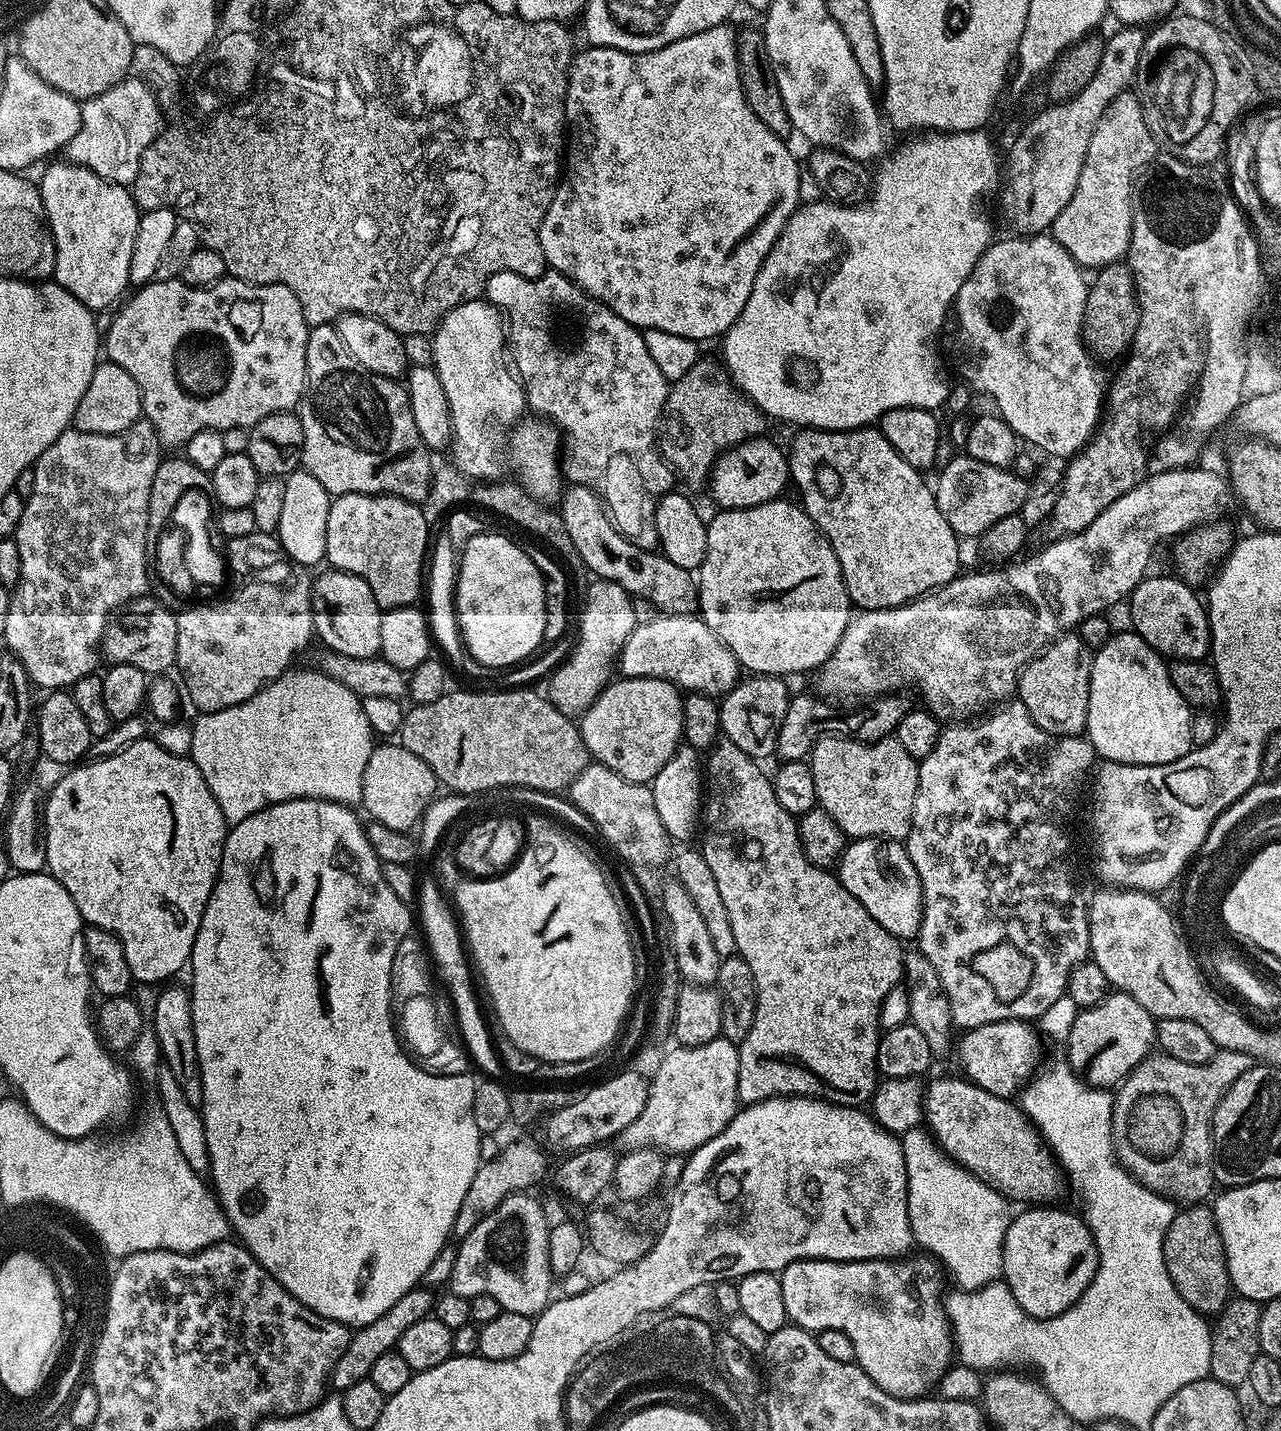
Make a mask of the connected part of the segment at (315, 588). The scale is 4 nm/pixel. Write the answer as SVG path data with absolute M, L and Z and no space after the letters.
M327 571L312 580L312 613L318 640L325 644L323 647L327 651L346 654L350 658L379 657L384 612L378 606L370 586L349 572Z

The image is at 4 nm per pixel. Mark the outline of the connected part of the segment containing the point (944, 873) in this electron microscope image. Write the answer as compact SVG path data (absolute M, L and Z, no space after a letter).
M1018 698L1009 699L999 708L1002 709L993 716L978 721L977 724L956 722L945 727L934 750L930 750L926 759L919 761L920 773L918 790L914 798L912 829L909 830L906 841L908 853L914 862L914 870L918 870L918 878L922 882L924 899L918 948L928 959L930 966L938 970L938 978L942 978L946 998L950 998L953 1025L960 1030L986 1026L990 1022L1003 1020L1035 1021L1043 1012L1050 1010L1050 1006L1054 1006L1054 1002L1058 1002L1060 996L1065 995L1068 978L1074 966L1084 963L1090 956L1088 906L1085 897L1080 897L1080 888L1076 885L1075 874L1072 873L1072 852L1068 849L1070 842L1064 837L1062 824L1066 814L1076 808L1076 799L1080 796L1080 783L1083 782L1084 775L1086 780L1097 763L1096 751L1083 735L1052 736L1039 728Z

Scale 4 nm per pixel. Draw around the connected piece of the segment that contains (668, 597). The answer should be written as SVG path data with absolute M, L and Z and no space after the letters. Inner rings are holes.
M581 483L563 489L558 511L562 522L566 522L566 534L570 534L570 542L574 542L574 550L578 550L584 568L592 571L593 577L622 586L631 597L654 602L661 613L670 616L695 613L698 608L698 584L693 573L682 566L674 566L674 562L659 551L640 549L630 542L606 515L601 493L595 487Z

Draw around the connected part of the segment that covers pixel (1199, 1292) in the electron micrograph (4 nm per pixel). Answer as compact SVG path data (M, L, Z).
M1200 1202L1181 1208L1184 1209L1181 1212L1179 1209L1173 1215L1164 1239L1166 1270L1170 1274L1170 1282L1174 1282L1174 1290L1178 1290L1178 1294L1190 1302L1192 1309L1205 1318L1212 1318L1224 1311L1234 1292L1216 1216L1211 1207Z

